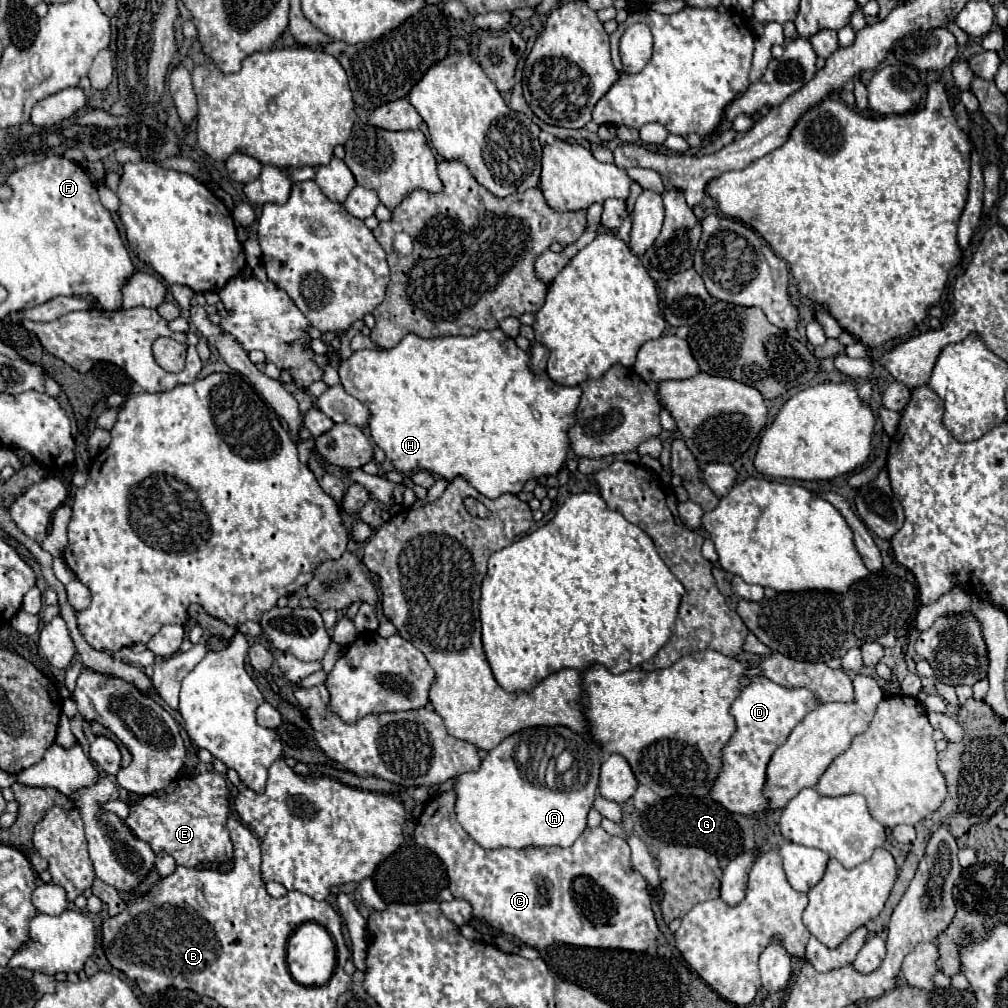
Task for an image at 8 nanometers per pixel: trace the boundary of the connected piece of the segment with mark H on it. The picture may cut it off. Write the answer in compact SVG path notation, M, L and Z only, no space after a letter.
M500 329L494 331L480 331L476 335L470 337L432 337L432 339L424 339L418 337L414 333L408 333L396 347L392 349L360 349L354 351L348 359L344 359L338 367L338 375L340 375L340 385L344 387L344 391L352 397L356 397L360 403L364 403L370 409L370 419L368 419L368 429L370 435L374 439L374 443L386 453L386 457L394 463L396 471L402 473L410 473L410 471L430 471L436 473L448 481L452 481L454 477L464 477L476 491L480 491L482 495L496 499L502 493L520 493L524 483L532 477L542 477L542 475L556 475L558 469L562 467L570 441L568 441L568 427L574 425L576 421L576 407L582 395L580 387L562 387L558 383L554 383L546 373L542 375L534 375L528 367L528 353L522 351L512 337L504 335Z

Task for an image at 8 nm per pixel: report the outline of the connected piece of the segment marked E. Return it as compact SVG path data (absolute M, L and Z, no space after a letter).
M200 773L196 777L174 779L166 789L142 797L130 805L130 815L124 823L130 831L146 841L154 853L164 851L182 867L198 867L200 863L222 863L232 859L232 841L226 829L230 815L228 787L224 775Z

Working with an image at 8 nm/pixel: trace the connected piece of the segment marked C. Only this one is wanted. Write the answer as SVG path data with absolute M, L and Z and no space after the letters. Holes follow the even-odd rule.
M442 793L430 803L426 803L424 813L416 825L414 839L418 845L434 851L446 867L448 887L456 899L464 899L472 905L472 917L488 921L494 929L518 937L534 949L544 949L554 943L578 945L578 947L600 947L600 949L626 949L626 951L644 951L656 943L658 927L650 905L650 893L646 879L630 863L630 847L624 839L608 835L602 827L586 829L572 847L524 847L524 849L484 849L480 847L456 821L454 813L454 793ZM588 877L596 887L600 887L612 901L614 911L602 923L594 925L576 903L574 897L574 879Z

